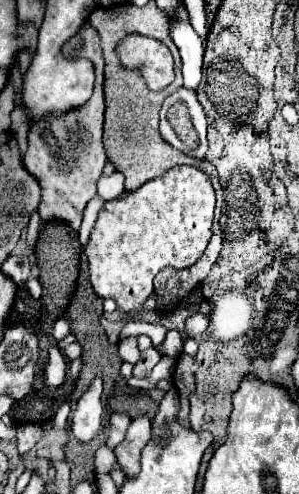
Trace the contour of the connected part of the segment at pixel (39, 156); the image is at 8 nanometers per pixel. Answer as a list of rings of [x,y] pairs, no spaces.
[[[89,23],[73,36],[63,48],[65,57],[73,55],[91,59],[95,65],[95,89],[91,99],[77,111],[69,111],[69,115],[49,117],[43,121],[37,121],[31,125],[29,131],[29,149],[23,157],[25,169],[39,181],[41,185],[41,203],[39,203],[39,215],[41,215],[41,227],[45,223],[65,223],[73,233],[77,233],[83,217],[83,209],[91,197],[97,195],[97,179],[103,171],[103,165],[107,163],[107,155],[103,149],[103,51],[99,43],[99,35]]]

